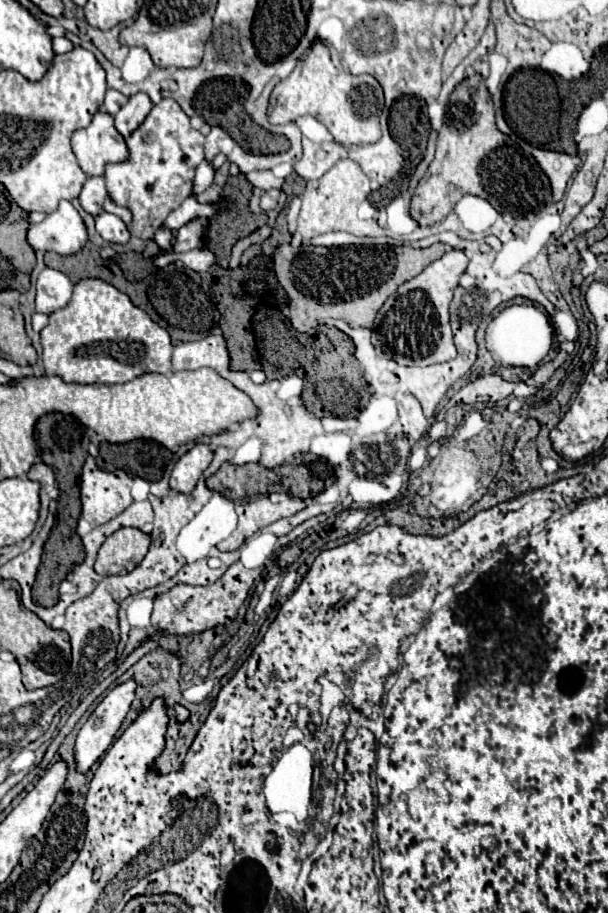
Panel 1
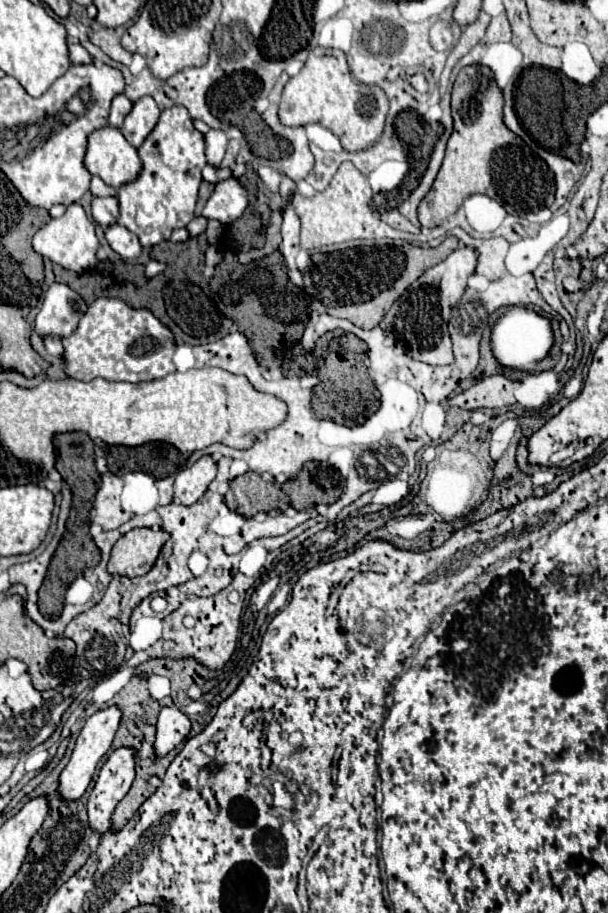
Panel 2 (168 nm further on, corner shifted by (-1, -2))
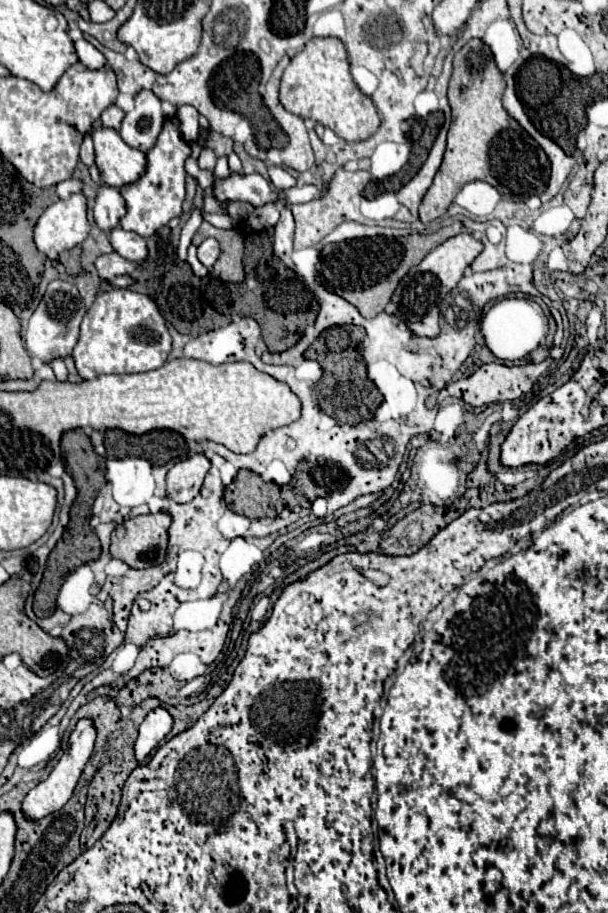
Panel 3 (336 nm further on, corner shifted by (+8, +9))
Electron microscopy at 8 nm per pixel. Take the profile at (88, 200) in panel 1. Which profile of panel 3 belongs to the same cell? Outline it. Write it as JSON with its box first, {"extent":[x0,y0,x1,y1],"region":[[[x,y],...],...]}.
{"extent":[90,165,124,233],"region":[[[94,165],[90,167],[90,175],[96,183],[100,183],[100,191],[94,205],[94,221],[104,233],[110,233],[114,227],[120,225],[120,219],[124,217],[124,197],[118,189],[108,187],[100,181],[98,169]]]}

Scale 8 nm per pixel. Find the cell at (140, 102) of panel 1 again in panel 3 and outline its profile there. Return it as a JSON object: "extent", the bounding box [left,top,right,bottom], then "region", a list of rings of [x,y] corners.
{"extent":[120,91,164,151],"region":[[[140,91],[134,101],[134,109],[126,113],[120,129],[120,137],[134,149],[150,151],[162,131],[164,113],[160,99],[152,91]]]}

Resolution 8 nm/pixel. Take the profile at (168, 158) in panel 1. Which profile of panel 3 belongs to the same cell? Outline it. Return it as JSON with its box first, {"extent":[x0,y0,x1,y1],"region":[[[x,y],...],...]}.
{"extent":[120,117,190,237],"region":[[[168,117],[164,129],[156,141],[156,145],[146,153],[148,167],[146,173],[132,185],[120,189],[122,197],[126,199],[128,213],[122,217],[120,225],[126,231],[134,231],[140,237],[152,237],[160,227],[164,227],[172,217],[182,215],[182,201],[184,201],[184,161],[190,155],[188,143],[182,139],[178,129],[178,119]]]}

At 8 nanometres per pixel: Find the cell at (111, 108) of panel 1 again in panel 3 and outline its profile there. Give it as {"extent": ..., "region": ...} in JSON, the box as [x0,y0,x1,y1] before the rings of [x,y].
{"extent":[102,107,124,129],"region":[[[110,107],[110,109],[106,109],[104,113],[102,113],[102,125],[104,127],[112,127],[112,129],[120,129],[120,123],[122,123],[122,119],[124,119],[124,111],[120,109],[120,107]]]}

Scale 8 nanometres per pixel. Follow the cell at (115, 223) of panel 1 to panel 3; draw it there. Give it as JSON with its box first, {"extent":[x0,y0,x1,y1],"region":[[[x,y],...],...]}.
{"extent":[110,227,148,263],"region":[[[122,227],[110,231],[110,243],[118,255],[122,255],[132,263],[144,263],[148,257],[146,239],[132,231],[124,231]]]}

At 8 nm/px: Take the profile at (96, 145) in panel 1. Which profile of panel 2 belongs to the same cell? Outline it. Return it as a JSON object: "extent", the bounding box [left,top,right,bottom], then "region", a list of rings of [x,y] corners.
{"extent":[83,126,141,188],"region":[[[103,126],[89,134],[83,162],[93,176],[99,176],[113,188],[131,182],[141,170],[137,150],[125,140],[121,130],[113,126]]]}

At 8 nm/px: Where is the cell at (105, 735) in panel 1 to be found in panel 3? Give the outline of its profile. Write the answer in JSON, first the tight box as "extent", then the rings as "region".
{"extent":[22,719,96,821],"region":[[[80,719],[78,725],[74,727],[72,735],[70,735],[70,741],[68,741],[68,749],[66,753],[62,755],[62,759],[58,761],[58,765],[52,769],[52,773],[48,775],[46,781],[38,783],[38,787],[30,789],[28,795],[22,799],[22,813],[28,821],[40,821],[44,819],[46,815],[62,809],[66,805],[66,801],[72,797],[72,791],[82,775],[82,769],[86,765],[86,761],[90,759],[92,755],[92,749],[94,749],[94,739],[96,739],[96,729],[92,725],[90,719]]]}

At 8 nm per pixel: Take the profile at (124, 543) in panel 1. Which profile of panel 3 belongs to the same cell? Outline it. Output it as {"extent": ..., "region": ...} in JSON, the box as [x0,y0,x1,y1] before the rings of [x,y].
{"extent":[110,511,172,569],"region":[[[166,511],[138,515],[138,517],[122,521],[120,525],[116,525],[116,529],[112,533],[110,555],[114,559],[128,563],[134,569],[146,569],[152,565],[160,565],[164,561],[166,549],[168,549],[168,527],[170,527],[170,523],[172,523],[172,517]]]}

